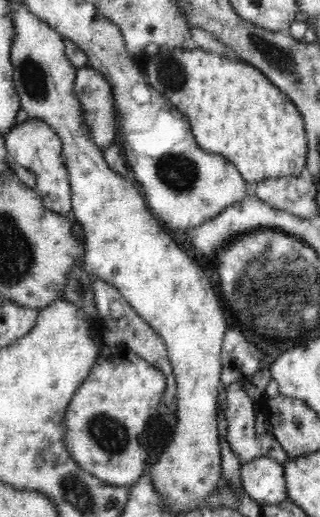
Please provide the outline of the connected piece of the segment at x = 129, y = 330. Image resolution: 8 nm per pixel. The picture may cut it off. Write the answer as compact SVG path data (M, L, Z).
M102 280L93 281L94 302L98 308L98 317L102 322L102 333L104 345L124 344L130 351L139 355L140 358L150 363L150 366L157 367L166 376L167 386L157 411L162 415L174 415L177 413L177 387L170 358L168 358L165 341L148 325L132 306L122 297L122 294L109 283Z

